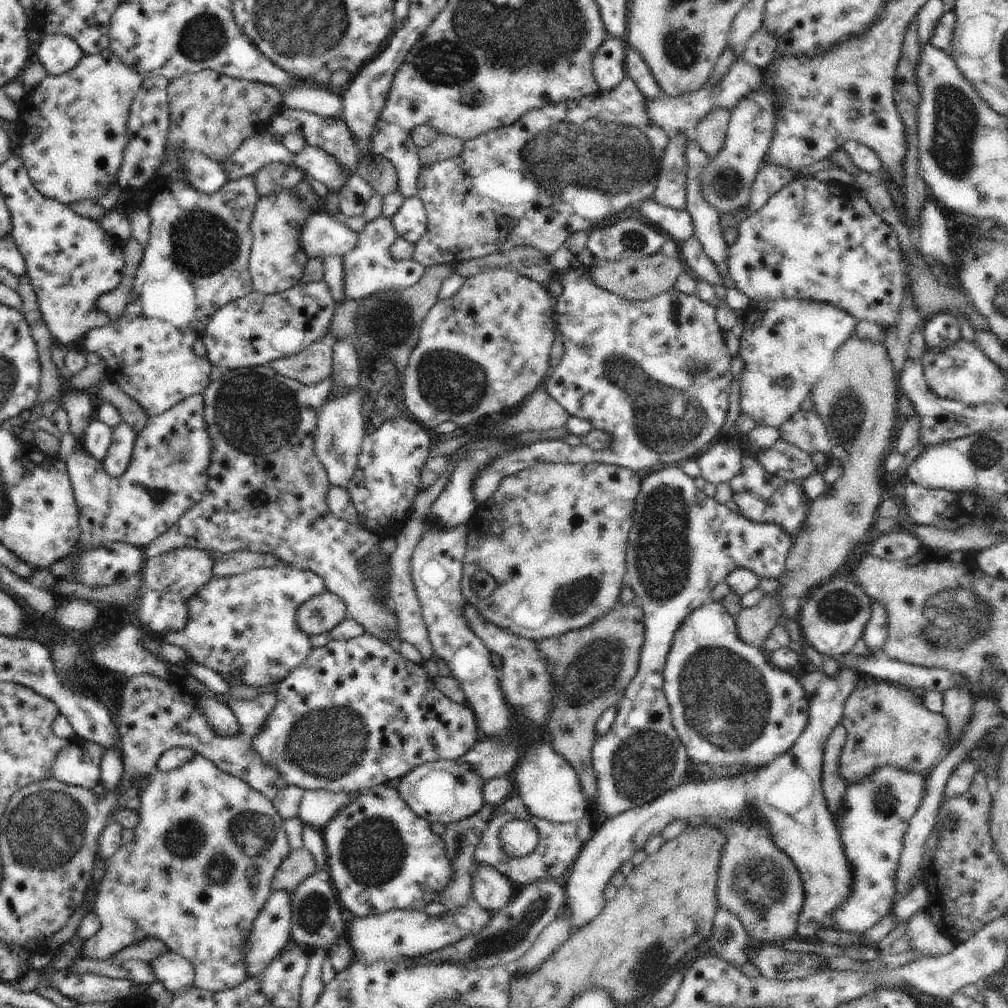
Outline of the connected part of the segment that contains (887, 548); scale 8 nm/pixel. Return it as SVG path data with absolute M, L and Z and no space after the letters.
M894 530L890 533L883 533L874 544L871 554L883 560L898 561L913 556L920 550L921 542L907 532Z

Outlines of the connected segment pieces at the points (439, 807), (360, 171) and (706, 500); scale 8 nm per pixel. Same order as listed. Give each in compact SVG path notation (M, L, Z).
M440 760L414 768L410 774L401 778L397 790L402 800L419 818L424 818L430 824L440 822L448 825L480 812L485 804L482 788L486 782L488 781L482 780L478 772L466 762Z
M368 154L357 163L355 174L364 178L375 193L380 194L383 198L398 190L397 188L397 171L394 166L376 154Z
M679 464L652 471L641 481L640 493L634 506L634 524L626 548L626 581L634 590L636 602L644 610L645 640L640 654L639 668L624 697L617 705L618 715L612 727L594 744L591 761L598 786L598 796L591 809L604 812L608 819L628 810L646 806L668 790L678 788L686 774L688 754L673 728L668 702L663 692L663 669L672 647L672 638L682 620L710 600L715 586L724 582L736 568L752 570L760 580L782 576L786 558L792 548L792 536L774 522L756 523L740 512L730 510L698 490L694 480L687 476Z

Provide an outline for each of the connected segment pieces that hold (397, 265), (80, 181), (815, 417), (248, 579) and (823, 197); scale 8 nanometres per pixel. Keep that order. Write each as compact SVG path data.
M380 216L367 223L366 228L358 233L360 240L354 250L342 256L344 262L344 294L347 301L360 300L384 290L404 290L413 286L426 272L426 267L416 260L394 260L389 254L390 245L396 240L396 230L390 218Z
M105 49L100 54L85 55L74 70L62 76L47 75L35 90L25 94L17 104L19 118L16 124L22 136L21 158L30 181L42 196L69 206L85 199L96 201L108 194L110 186L117 182L116 172L122 166L122 152L128 146L124 132L130 104L144 80L140 72Z
M800 410L779 429L782 440L798 449L814 455L817 452L828 456L831 453L831 439L822 418L813 410Z
M289 565L262 567L250 570L246 574L230 578L213 577L206 586L202 586L194 598L190 598L188 606L188 624L180 632L164 632L159 638L170 645L178 646L186 652L188 660L207 666L220 674L230 687L256 686L262 688L278 685L288 677L314 650L310 644L310 636L302 633L296 626L298 606L315 595L326 591L326 584L318 574L310 570L294 570Z
M802 177L794 180L792 183L784 186L779 192L776 192L772 198L766 202L766 205L756 213L749 213L748 217L738 226L738 238L732 246L728 246L728 274L734 280L736 289L748 296L753 302L772 302L772 300L796 299L810 300L824 304L836 306L839 310L848 312L850 316L858 318L859 321L874 322L881 324L885 329L892 328L898 322L898 314L902 310L904 300L904 288L906 288L906 266L903 260L903 250L897 233L890 227L877 213L870 202L864 198L860 190L855 185L846 183L828 183L819 181L810 177Z

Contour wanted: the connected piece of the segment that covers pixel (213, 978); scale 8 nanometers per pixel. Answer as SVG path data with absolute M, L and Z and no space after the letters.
M197 753L192 760L186 762L185 766L180 766L180 768L169 772L155 769L146 780L148 780L148 786L139 797L141 802L138 809L140 822L134 828L134 838L132 838L132 842L123 844L120 850L106 862L106 870L104 870L104 876L93 906L94 913L101 921L101 928L94 937L83 942L81 956L86 959L111 962L114 960L114 954L118 954L134 942L140 942L144 938L158 938L170 951L180 954L194 966L194 987L211 992L235 988L248 978L246 952L244 952L246 940L252 932L254 922L260 916L261 909L264 908L268 902L267 899L273 893L272 878L274 878L274 874L278 871L280 864L291 854L283 819L266 796L251 788L244 780L220 771L208 758Z

